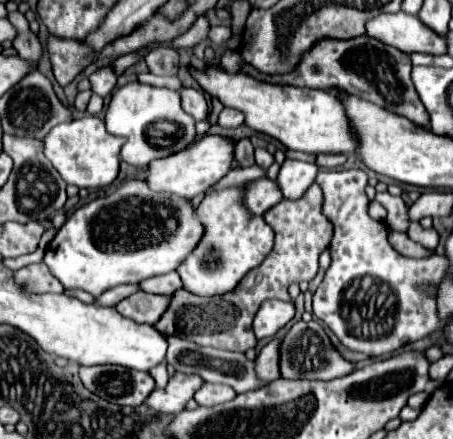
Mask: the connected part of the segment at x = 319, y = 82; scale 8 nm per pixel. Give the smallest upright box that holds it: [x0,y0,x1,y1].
[222,36,430,128]

